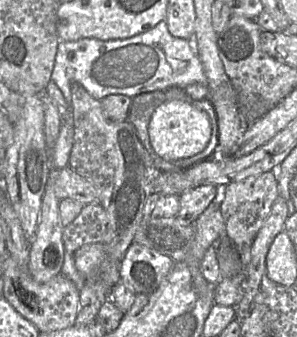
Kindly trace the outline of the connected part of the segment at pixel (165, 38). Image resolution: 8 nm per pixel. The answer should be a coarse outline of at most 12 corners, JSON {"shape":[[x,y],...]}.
{"shape":[[166,20],[126,39],[60,41],[51,80],[70,106],[49,159],[68,166],[71,86],[95,99],[207,85]]}

